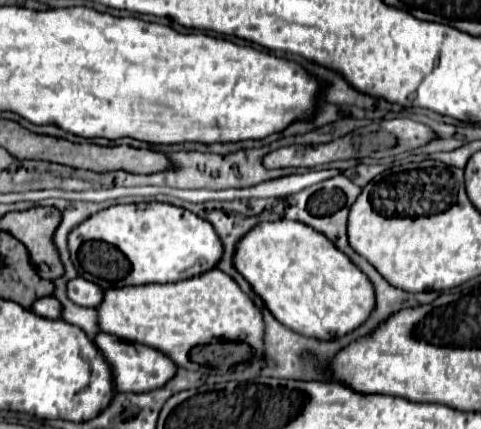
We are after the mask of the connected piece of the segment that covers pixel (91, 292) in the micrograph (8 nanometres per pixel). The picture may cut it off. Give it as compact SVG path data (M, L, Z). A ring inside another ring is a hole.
M76 278L76 280L70 280L70 284L68 284L68 296L80 306L96 308L104 300L104 288L100 288L98 284L94 284L90 280Z

